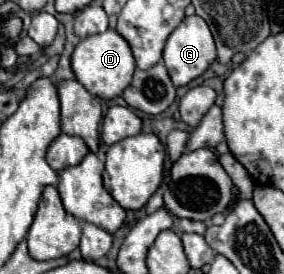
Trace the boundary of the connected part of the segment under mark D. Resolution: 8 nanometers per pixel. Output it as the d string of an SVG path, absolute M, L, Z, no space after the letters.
M108 29L104 33L90 35L76 45L72 53L72 69L76 73L76 79L88 89L88 93L100 99L114 99L122 95L124 87L128 87L128 83L132 81L136 63L128 41L116 29Z

